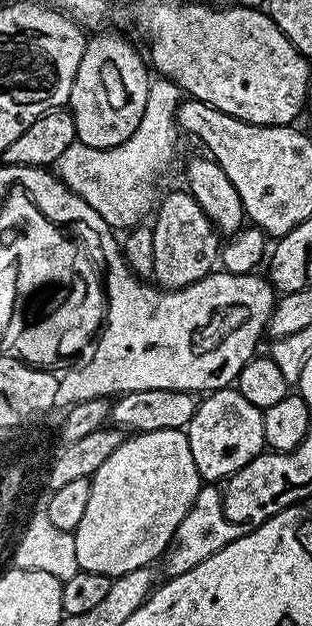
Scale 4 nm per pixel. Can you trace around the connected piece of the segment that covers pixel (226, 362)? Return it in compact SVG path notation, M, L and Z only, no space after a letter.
M124 257L108 259L109 275L103 278L104 290L113 290L113 311L99 331L95 347L97 351L89 358L89 371L82 386L61 384L57 402L69 408L74 403L92 398L120 396L143 388L169 388L212 392L232 387L239 372L255 356L253 350L266 333L269 317L275 303L275 291L260 273L227 274L214 272L200 278L195 284L178 290L164 290L142 280L131 269Z

